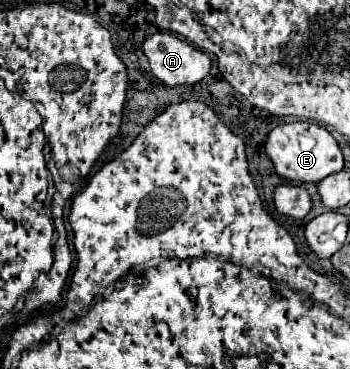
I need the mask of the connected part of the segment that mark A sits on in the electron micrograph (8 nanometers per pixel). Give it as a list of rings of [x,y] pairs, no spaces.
[[[155,32],[143,42],[151,72],[167,86],[195,84],[211,70],[211,58],[169,32]]]

